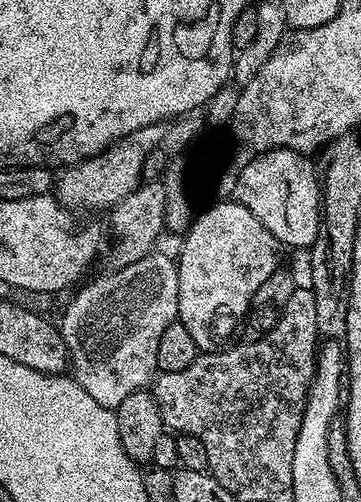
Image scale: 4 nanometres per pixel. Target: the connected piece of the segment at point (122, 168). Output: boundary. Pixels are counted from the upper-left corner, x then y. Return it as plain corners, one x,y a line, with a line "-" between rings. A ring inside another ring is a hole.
165,123
146,126
119,140
117,144
105,148
99,156
90,156
81,164
67,167
56,180
58,203
66,210
83,208
86,212
98,212
101,208
109,210
124,198
128,198
128,194
132,194
132,190
136,190
139,184
143,183
142,171
146,168
146,159
150,152
157,153
161,149
166,130

